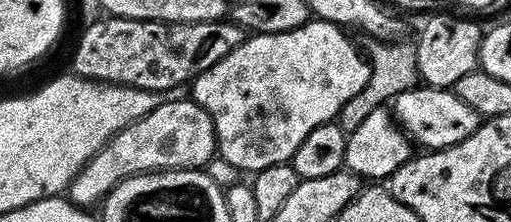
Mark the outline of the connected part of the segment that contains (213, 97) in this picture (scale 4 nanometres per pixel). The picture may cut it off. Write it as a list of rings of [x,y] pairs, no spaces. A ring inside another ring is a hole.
[[[310,19],[303,27],[295,27],[291,31],[249,35],[246,36],[242,45],[235,47],[235,51],[231,51],[231,55],[219,59],[219,63],[215,63],[215,67],[207,67],[207,71],[203,71],[198,77],[193,78],[191,97],[199,107],[203,107],[203,111],[207,111],[211,115],[211,123],[217,136],[219,157],[222,157],[231,168],[242,169],[246,175],[263,171],[263,167],[275,167],[276,165],[292,162],[295,151],[299,151],[299,143],[303,143],[303,139],[307,139],[307,135],[311,135],[311,131],[315,131],[315,127],[330,124],[341,112],[343,103],[347,103],[347,99],[355,99],[355,95],[359,95],[359,91],[363,91],[363,87],[367,87],[367,79],[369,78],[368,60],[356,44],[352,45],[349,42],[349,37],[345,33],[348,32],[340,25],[333,25],[329,21]]]

